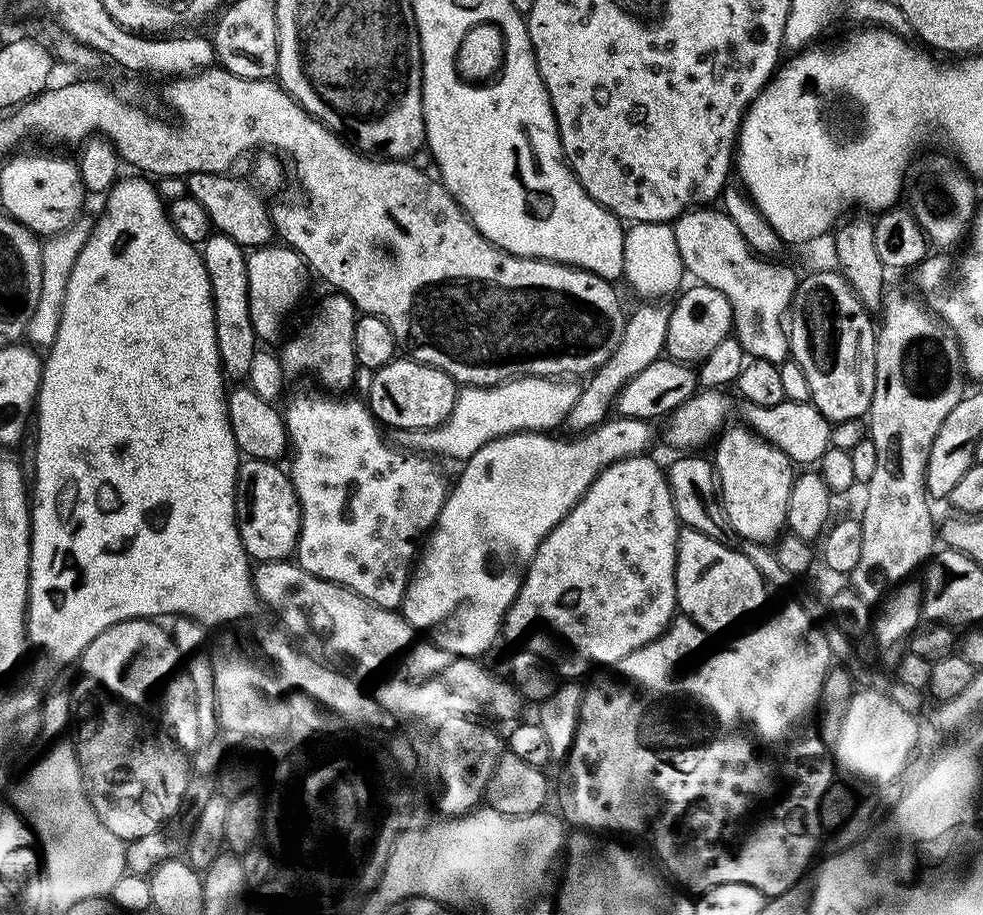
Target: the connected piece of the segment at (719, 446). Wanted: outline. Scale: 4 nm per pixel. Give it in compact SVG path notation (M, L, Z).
M741 425L741 427L727 427L715 441L714 449L715 448L716 456L714 455L714 463L716 466L716 481L720 484L720 501L722 502L724 513L728 519L728 527L732 529L733 533L735 533L741 541L753 540L756 543L771 545L773 542L779 540L786 528L786 505L790 503L790 486L792 485L792 477L794 475L794 465L790 457L780 450L778 446L774 446L770 441L762 439L750 428L743 425Z

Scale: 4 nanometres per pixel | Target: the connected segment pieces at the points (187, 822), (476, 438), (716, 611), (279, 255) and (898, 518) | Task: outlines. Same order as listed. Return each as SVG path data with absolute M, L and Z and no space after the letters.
M204 742L197 747L192 754L192 775L188 777L186 794L180 803L179 812L172 815L172 819L154 834L146 834L146 838L129 840L126 843L126 866L128 872L134 876L145 878L152 875L162 864L185 855L194 826L198 822L198 816L202 814L202 809L206 807L212 796L218 792L218 773L221 771L222 763L220 759L224 756L224 748L217 742Z
M520 376L516 380L505 380L503 384L490 384L487 386L464 386L457 391L456 401L454 402L454 410L449 414L446 423L439 428L430 428L424 431L421 431L419 435L415 437L419 444L436 444L438 446L446 446L447 452L446 456L450 458L454 458L457 462L463 462L468 460L471 456L476 453L482 446L486 446L492 439L497 439L500 436L504 435L514 435L516 432L536 432L543 433L545 430L554 430L552 428L556 428L565 423L567 414L569 410L574 406L574 402L576 401L578 395L577 385L572 385L575 383L569 382L564 378L549 378L546 376Z
M681 527L680 541L676 547L676 602L679 611L687 619L702 626L707 632L723 633L720 632L723 628L732 628L739 620L746 619L751 612L758 611L763 606L768 591L770 588L763 575L758 572L754 563L746 558L746 554L741 552L739 547L718 542L693 528Z
M265 246L255 249L247 257L249 274L250 321L256 331L257 341L281 339L284 319L296 308L296 303L304 296L310 269L304 259L293 248Z
M889 287L884 293L882 313L884 321L879 321L876 334L876 381L874 398L868 407L866 417L867 435L878 450L878 463L874 478L866 485L868 497L864 500L864 516L859 517L862 526L862 554L858 566L850 574L851 587L872 607L872 628L882 660L888 666L895 665L902 652L902 645L922 622L921 585L908 580L932 556L938 544L938 528L932 525L932 508L928 487L924 482L924 471L930 458L930 450L946 414L958 406L966 394L964 380L964 359L960 357L960 343L935 315L927 303L919 300L919 295L911 296L900 288Z

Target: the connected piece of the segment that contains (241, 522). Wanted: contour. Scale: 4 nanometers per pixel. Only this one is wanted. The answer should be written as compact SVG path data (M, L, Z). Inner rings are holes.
M245 459L236 475L236 525L242 546L253 561L286 560L295 553L300 533L300 499L292 485L292 477L280 469L279 463L270 460Z

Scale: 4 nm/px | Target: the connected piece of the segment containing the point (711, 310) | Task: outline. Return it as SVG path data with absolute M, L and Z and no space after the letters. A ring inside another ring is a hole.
M699 282L693 285L693 288L686 289L685 287L675 297L676 305L671 305L668 313L670 326L666 326L666 342L664 343L665 353L671 359L691 365L703 362L708 355L713 353L714 348L723 339L728 338L733 331L732 307L726 294Z

